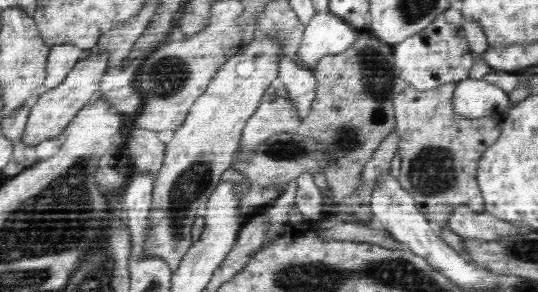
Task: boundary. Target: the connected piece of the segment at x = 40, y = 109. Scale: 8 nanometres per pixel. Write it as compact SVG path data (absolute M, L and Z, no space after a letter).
M109 53L89 55L86 59L81 59L59 86L45 91L37 100L33 101L34 106L31 109L27 126L24 128L21 142L26 145L36 145L64 132L75 115L100 94L99 84L107 71L107 60L109 60Z

